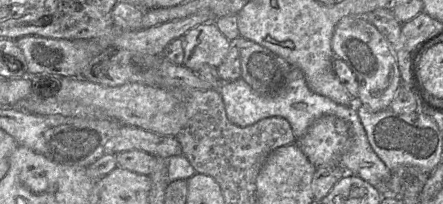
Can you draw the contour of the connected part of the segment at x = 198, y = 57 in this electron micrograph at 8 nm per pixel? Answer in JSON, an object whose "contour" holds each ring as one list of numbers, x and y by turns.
{"contour":[[214,22,200,24,183,37,183,65,197,72,205,65,218,68,227,57,232,42,218,29]]}

